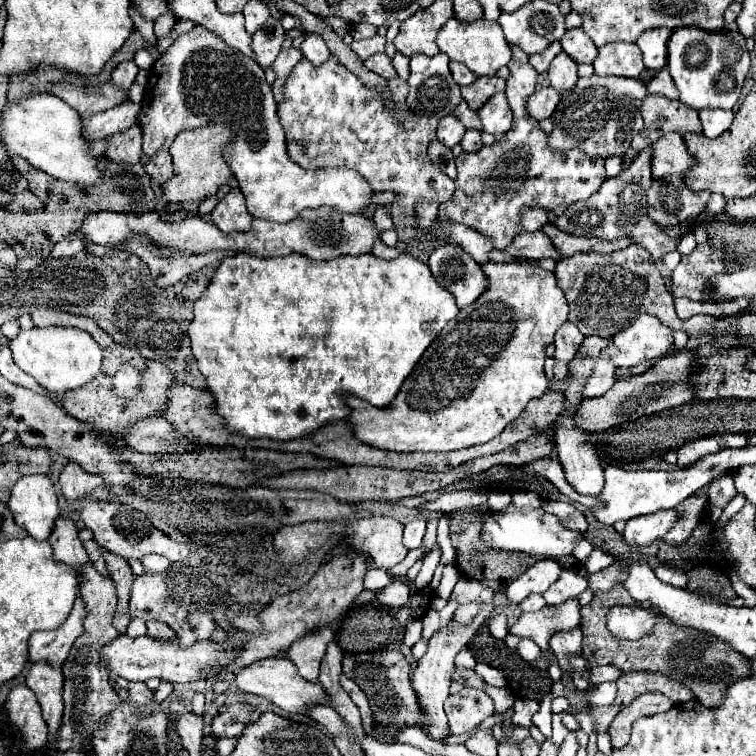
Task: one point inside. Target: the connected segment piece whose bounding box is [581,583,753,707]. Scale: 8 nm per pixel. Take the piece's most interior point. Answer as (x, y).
(707, 665)

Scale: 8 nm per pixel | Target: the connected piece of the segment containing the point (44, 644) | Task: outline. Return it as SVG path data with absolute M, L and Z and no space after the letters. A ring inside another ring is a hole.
M75 597L73 609L67 615L67 619L63 621L63 625L59 625L57 629L35 631L31 634L31 639L29 639L31 661L35 663L41 659L47 659L49 663L61 665L67 659L73 641L83 633L85 617L87 617L87 607L85 607L83 599Z

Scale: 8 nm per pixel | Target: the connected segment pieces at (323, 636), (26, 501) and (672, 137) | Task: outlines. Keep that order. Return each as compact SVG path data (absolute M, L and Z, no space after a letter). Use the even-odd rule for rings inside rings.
M331 627L323 631L315 631L315 635L307 635L291 645L289 661L297 667L299 675L311 683L319 681L319 665L325 655L327 643L333 639Z
M29 475L11 489L7 503L19 527L27 529L37 541L49 539L55 521L61 517L55 485L47 475Z
M679 133L661 135L655 143L651 143L651 171L653 179L667 177L671 173L685 173L691 167L693 157L689 155L685 141Z

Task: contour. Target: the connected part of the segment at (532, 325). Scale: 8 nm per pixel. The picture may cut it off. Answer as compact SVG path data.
M533 261L487 263L483 265L483 273L491 281L489 289L475 303L461 309L459 315L435 337L435 343L427 347L423 359L415 365L415 371L405 379L393 405L379 409L357 397L347 399L353 409L349 421L355 425L355 433L363 443L397 453L455 451L481 445L497 437L521 415L531 399L541 397L549 389L549 381L543 373L545 347L553 343L553 337L567 321L569 311L555 275L543 271Z

